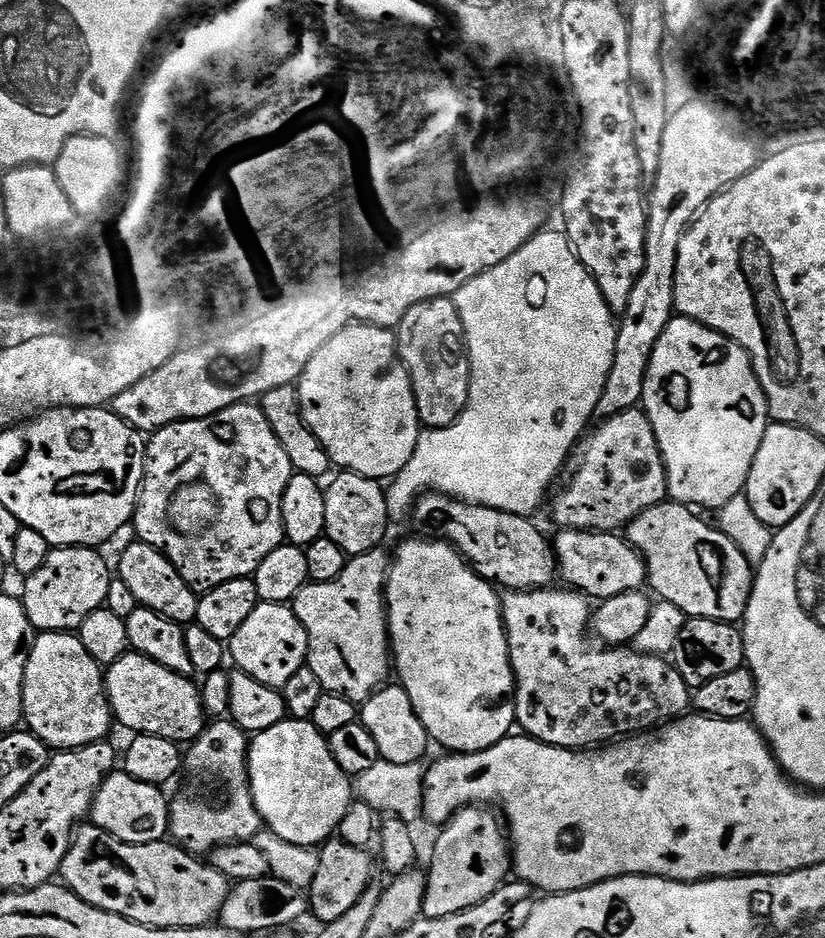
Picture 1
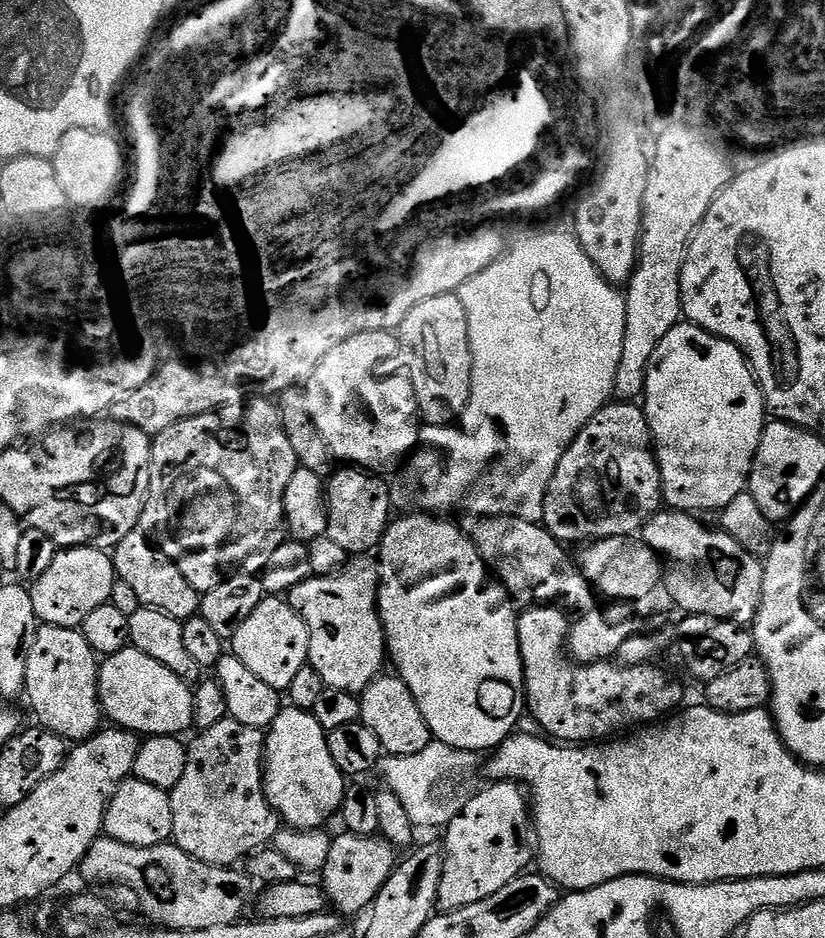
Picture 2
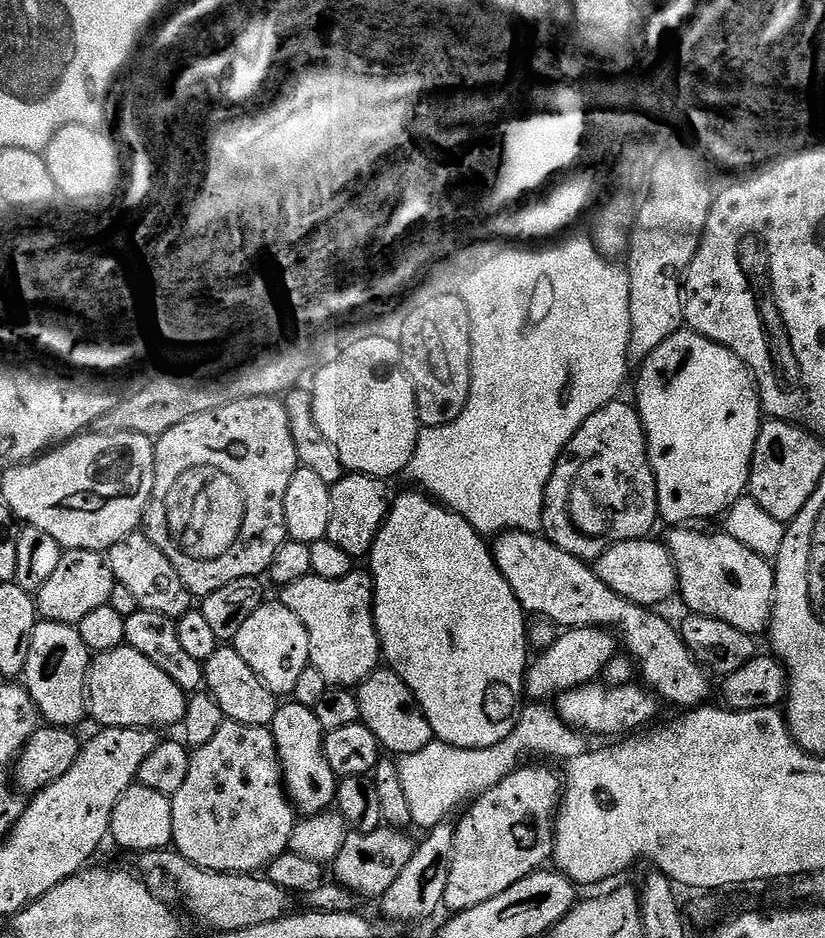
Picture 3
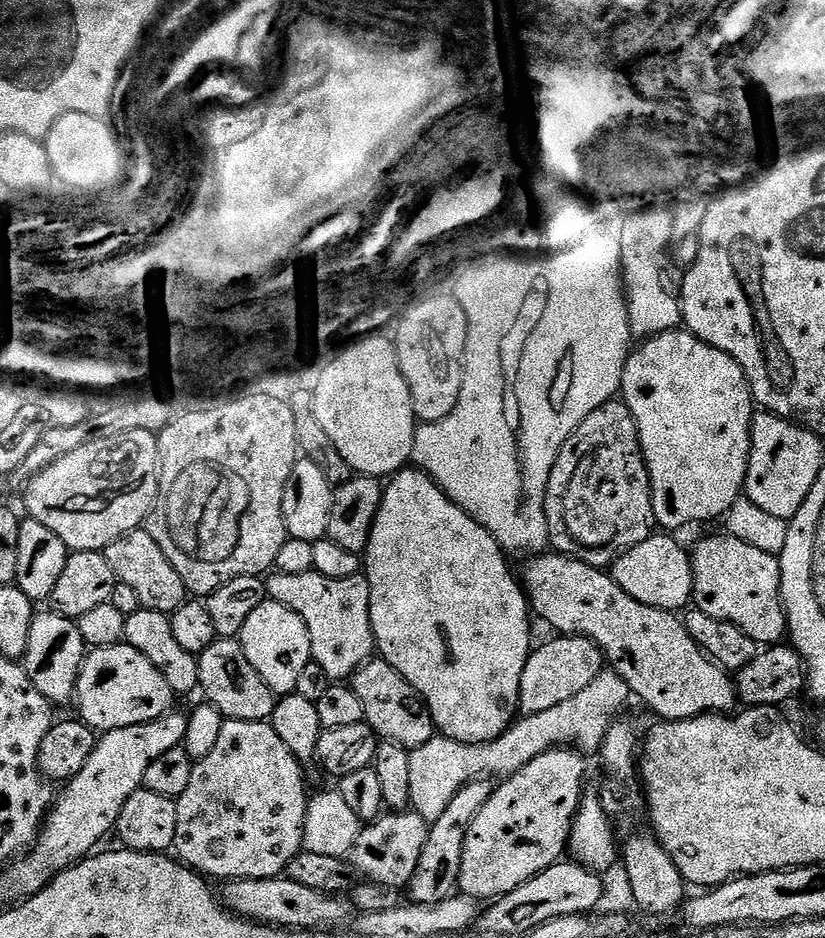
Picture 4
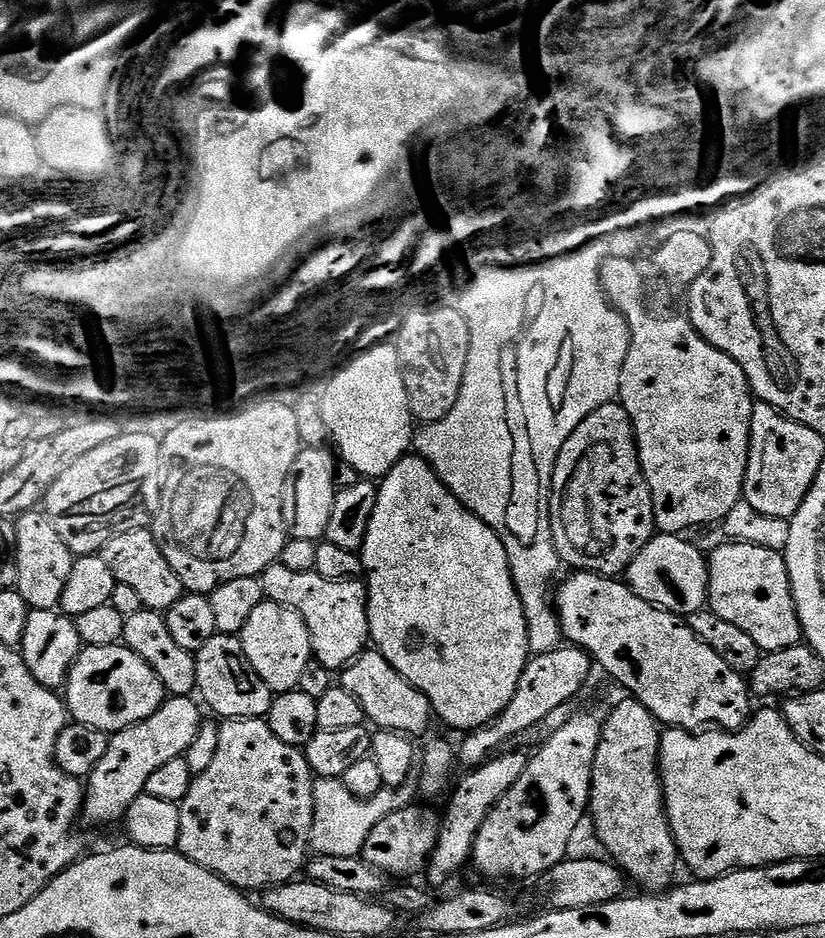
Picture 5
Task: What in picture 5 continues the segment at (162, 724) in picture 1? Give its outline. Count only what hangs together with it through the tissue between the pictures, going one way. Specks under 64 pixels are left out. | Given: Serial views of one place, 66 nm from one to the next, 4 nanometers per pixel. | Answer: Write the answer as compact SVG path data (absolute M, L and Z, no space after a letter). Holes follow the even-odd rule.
M123 643L85 647L68 671L67 692L66 707L71 719L109 734L150 718L166 699L158 674Z

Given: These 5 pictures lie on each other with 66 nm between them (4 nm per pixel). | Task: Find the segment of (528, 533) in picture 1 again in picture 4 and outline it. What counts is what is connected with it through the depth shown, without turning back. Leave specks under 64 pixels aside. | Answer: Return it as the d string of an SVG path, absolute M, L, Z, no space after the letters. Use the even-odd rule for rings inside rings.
M548 550L533 555L529 560L532 561L525 566L524 576L522 572L522 587L531 611L535 615L537 612L553 628L553 633L593 640L603 652L607 667L621 675L631 695L636 700L640 699L650 711L657 712L660 720L689 720L695 716L728 714L735 709L732 707L737 707L735 679L696 645L679 615L630 598L630 594L626 594L626 590L622 590L607 571L572 556Z

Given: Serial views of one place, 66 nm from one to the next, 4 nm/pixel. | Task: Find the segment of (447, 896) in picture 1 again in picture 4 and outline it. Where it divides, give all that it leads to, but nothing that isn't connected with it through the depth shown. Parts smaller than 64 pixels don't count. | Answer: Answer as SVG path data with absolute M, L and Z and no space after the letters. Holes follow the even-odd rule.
M563 746L554 747L541 756L534 758L529 765L524 766L517 773L514 773L503 782L497 783L492 790L492 797L490 802L486 802L486 806L482 806L482 810L478 810L478 814L474 818L474 822L470 822L470 826L466 830L466 842L462 850L462 864L460 866L460 883L458 885L459 891L466 896L473 896L482 902L495 902L500 897L510 894L510 890L514 890L518 886L522 886L530 878L537 876L542 870L546 870L551 864L557 863L561 859L560 855L565 855L568 847L568 840L572 837L572 823L576 821L576 812L580 808L580 797L586 791L584 785L584 761L585 757L581 755L575 747Z

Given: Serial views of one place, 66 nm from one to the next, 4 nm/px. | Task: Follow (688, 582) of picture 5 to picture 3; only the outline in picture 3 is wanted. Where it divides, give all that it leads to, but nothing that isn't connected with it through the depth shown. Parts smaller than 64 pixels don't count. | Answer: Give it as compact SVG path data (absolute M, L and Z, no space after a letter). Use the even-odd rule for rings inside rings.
M656 538L618 542L610 546L594 562L598 578L614 590L622 598L632 604L639 604L641 608L655 609L656 604L664 604L671 596L678 592L676 567L672 555L668 553L667 543L656 541Z

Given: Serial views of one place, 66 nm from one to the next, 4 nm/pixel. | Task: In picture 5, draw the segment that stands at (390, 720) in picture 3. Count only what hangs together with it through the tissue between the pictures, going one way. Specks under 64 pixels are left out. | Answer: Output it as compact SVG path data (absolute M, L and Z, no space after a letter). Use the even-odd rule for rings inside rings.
M365 650L343 669L338 676L339 687L344 688L362 706L365 717L369 721L376 723L377 729L385 732L402 732L409 738L416 738L419 732L424 732L428 728L428 723L434 720L432 704L380 652L375 650Z

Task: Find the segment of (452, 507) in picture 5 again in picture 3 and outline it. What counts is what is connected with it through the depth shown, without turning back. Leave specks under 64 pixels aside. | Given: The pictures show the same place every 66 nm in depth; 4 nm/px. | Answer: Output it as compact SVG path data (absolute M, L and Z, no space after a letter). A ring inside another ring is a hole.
M411 490L404 492L400 497L391 501L388 517L384 519L384 525L380 527L380 533L376 535L376 541L370 553L372 568L372 586L374 595L372 597L372 612L376 616L376 633L380 635L380 650L387 667L397 672L410 686L414 698L420 703L421 710L432 727L432 735L437 741L448 743L450 746L462 748L484 748L494 746L514 730L515 722L520 716L522 705L526 700L524 691L524 678L530 663L528 648L530 649L530 628L524 619L526 613L524 607L514 598L514 590L510 590L510 582L498 570L496 559L492 557L492 550L489 541L466 518L454 514L449 508L437 504L423 491Z

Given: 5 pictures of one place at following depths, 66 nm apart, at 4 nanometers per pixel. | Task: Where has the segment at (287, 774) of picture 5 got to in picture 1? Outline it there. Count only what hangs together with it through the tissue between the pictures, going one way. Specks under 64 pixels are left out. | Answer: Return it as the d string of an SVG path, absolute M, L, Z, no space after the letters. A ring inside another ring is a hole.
M216 718L205 727L204 733L198 737L197 740L191 741L187 745L186 755L184 758L183 771L188 772L188 785L177 794L176 800L171 801L170 804L170 836L175 843L179 844L181 848L185 848L188 852L193 854L211 854L214 849L221 848L227 844L247 844L257 836L262 830L262 821L258 810L254 806L254 798L252 797L252 783L248 777L248 747L250 745L249 733L243 732L236 723L230 718Z

